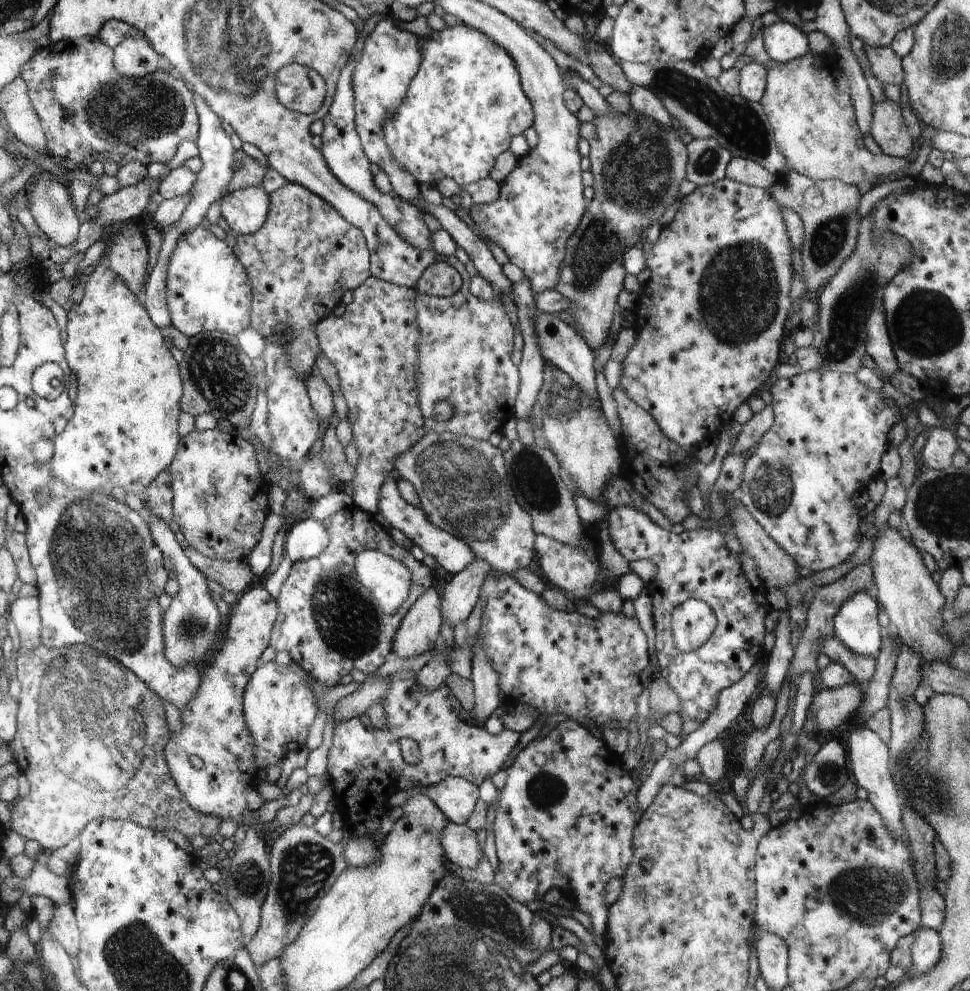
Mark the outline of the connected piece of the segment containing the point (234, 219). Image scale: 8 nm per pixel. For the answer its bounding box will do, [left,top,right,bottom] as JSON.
[219,187,271,235]

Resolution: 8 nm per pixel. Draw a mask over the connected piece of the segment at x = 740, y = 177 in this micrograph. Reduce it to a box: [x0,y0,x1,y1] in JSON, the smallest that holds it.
[725,157,776,191]

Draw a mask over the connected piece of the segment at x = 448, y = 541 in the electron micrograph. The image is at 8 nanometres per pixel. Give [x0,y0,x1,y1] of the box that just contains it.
[379,476,475,574]

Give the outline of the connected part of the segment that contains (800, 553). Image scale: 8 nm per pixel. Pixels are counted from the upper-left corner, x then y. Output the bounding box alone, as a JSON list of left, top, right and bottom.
[737,370,900,572]

